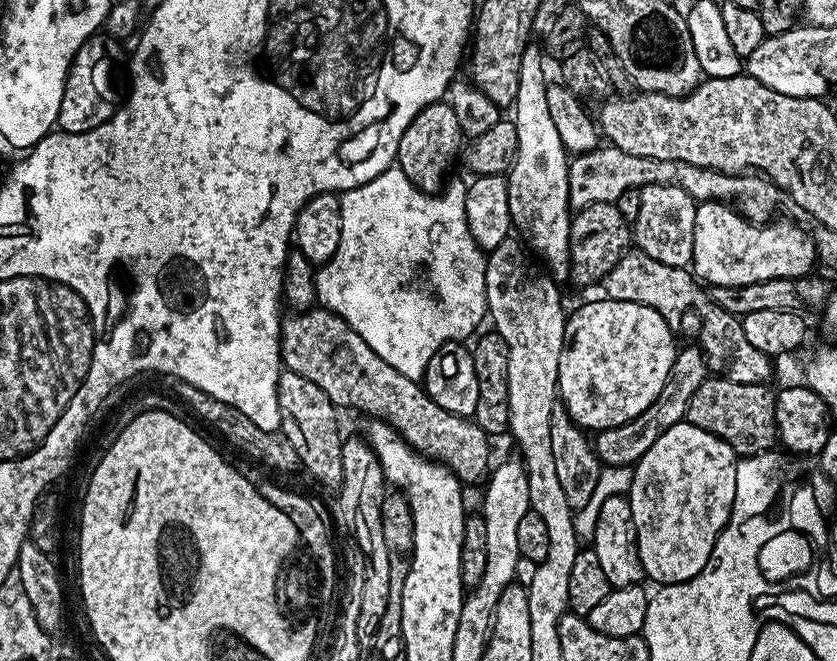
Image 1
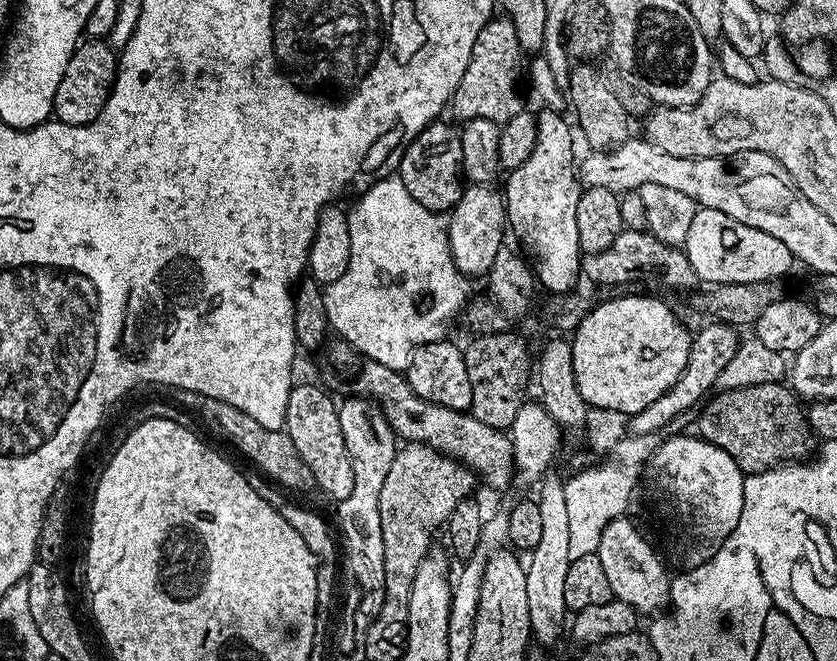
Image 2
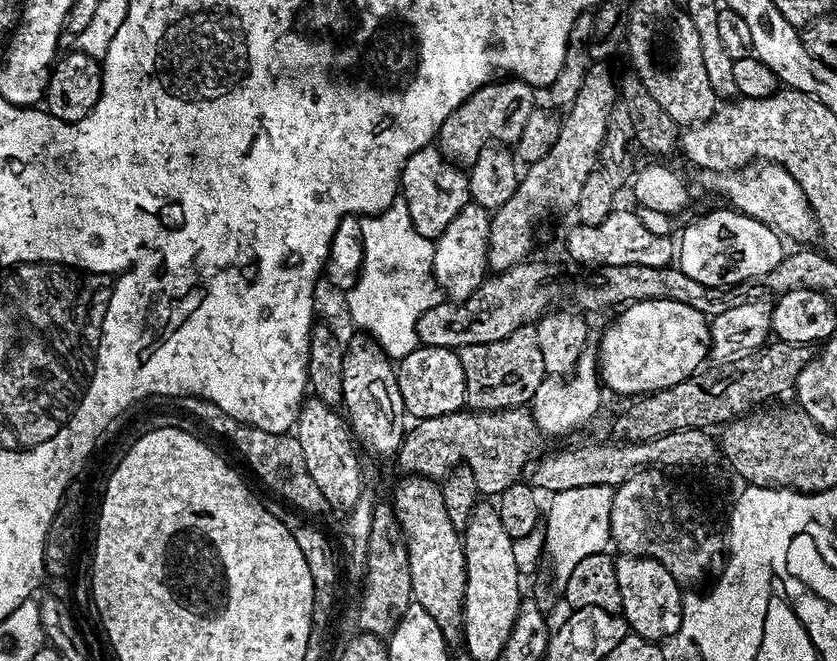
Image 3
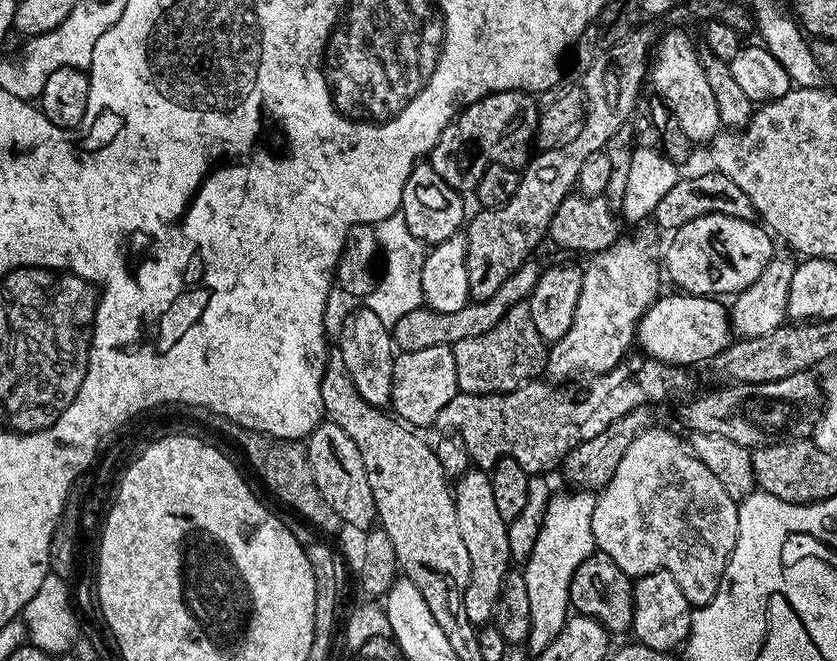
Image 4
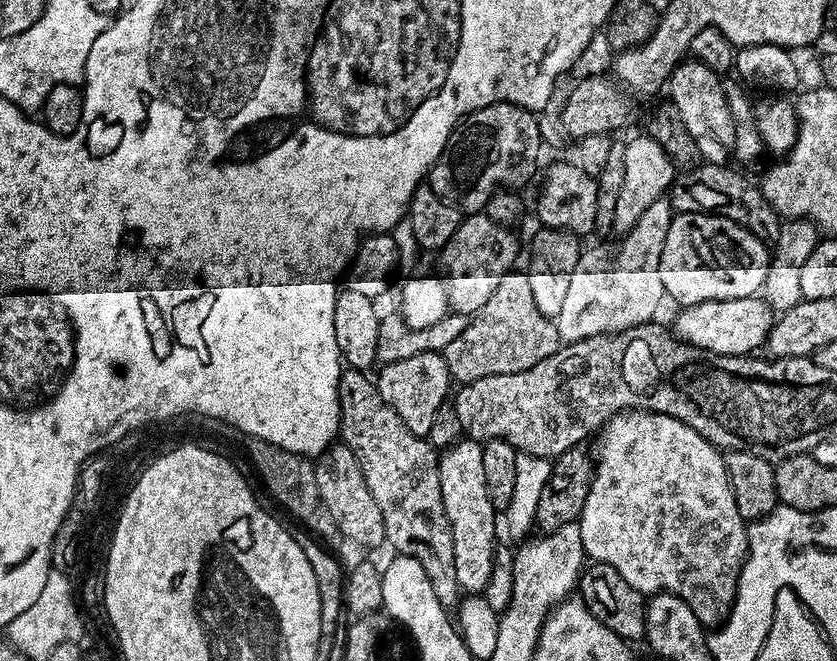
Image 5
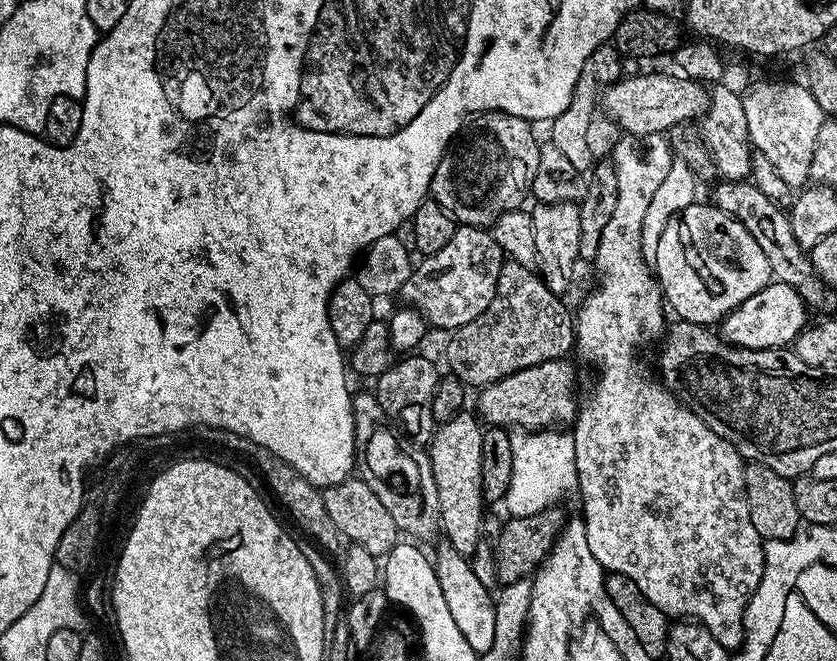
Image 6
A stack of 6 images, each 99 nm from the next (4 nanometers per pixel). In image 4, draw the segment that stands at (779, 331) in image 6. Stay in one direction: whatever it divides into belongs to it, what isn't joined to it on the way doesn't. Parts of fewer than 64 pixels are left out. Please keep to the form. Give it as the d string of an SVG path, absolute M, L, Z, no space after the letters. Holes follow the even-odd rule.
M661 295L640 319L635 335L638 348L640 344L639 351L645 357L677 366L700 364L703 360L714 359L727 346L728 339L734 336L729 309L725 305L723 308L720 305L723 303L711 296L676 295L680 296Z

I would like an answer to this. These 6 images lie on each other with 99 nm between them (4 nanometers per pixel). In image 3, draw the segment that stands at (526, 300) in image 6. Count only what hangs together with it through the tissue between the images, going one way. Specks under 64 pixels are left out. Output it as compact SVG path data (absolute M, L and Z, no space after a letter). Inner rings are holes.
M532 324L514 330L506 338L489 344L471 344L459 348L462 374L466 374L466 404L478 412L501 412L527 405L534 390L546 379L538 334Z

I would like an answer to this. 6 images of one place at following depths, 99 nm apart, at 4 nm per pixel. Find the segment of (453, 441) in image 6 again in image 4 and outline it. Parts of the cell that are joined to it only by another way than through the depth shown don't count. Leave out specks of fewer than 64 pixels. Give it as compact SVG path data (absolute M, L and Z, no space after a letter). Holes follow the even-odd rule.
M469 470L459 477L454 484L456 498L456 513L458 514L458 530L462 533L462 542L466 542L466 554L470 554L470 582L466 586L466 614L470 622L477 626L484 626L493 619L495 608L500 603L501 592L504 589L504 580L510 571L510 543L507 541L509 521L498 514L494 503L494 486L491 475L484 470Z

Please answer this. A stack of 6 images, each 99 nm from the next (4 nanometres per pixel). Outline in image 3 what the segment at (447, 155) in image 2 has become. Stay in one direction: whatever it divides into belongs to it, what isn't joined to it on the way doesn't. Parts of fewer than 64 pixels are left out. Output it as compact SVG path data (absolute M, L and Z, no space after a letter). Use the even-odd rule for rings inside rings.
M429 146L410 154L406 166L400 172L400 192L410 210L414 230L427 240L435 241L450 226L450 221L470 203L467 175L457 165L441 154L439 147Z

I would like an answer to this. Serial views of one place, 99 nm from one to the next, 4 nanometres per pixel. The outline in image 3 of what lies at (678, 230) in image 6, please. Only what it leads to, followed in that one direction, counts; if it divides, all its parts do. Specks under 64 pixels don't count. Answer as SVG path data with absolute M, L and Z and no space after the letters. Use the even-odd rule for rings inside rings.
M723 207L717 212L708 212L705 216L698 217L681 234L680 240L678 236L678 267L686 274L690 274L690 278L694 278L694 282L702 282L702 286L728 288L732 284L741 284L744 280L774 270L774 266L778 266L780 259L786 254L786 248L780 245L782 237L776 229L749 216L743 216L741 212L735 211L731 207Z

